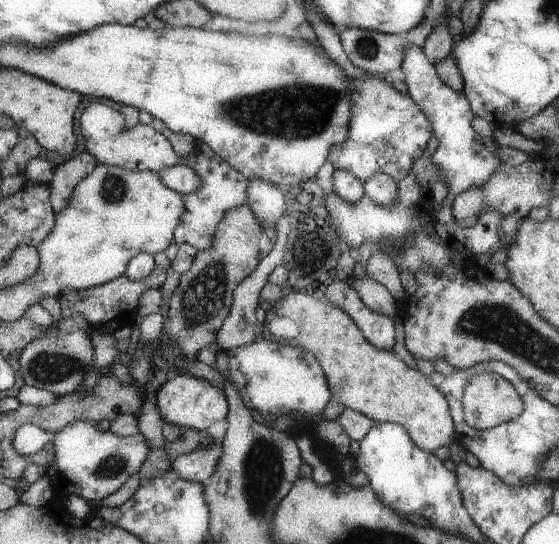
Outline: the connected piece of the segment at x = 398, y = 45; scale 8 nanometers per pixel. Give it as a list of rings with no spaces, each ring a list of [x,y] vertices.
[[[425,17],[421,24],[417,24],[409,32],[399,34],[381,33],[358,27],[345,28],[345,30],[341,30],[340,42],[352,64],[359,64],[361,68],[369,68],[370,74],[385,76],[393,70],[402,68],[405,56],[407,56],[407,48],[411,48],[411,46],[423,48],[425,40],[433,28],[435,28],[435,21],[429,17]]]

